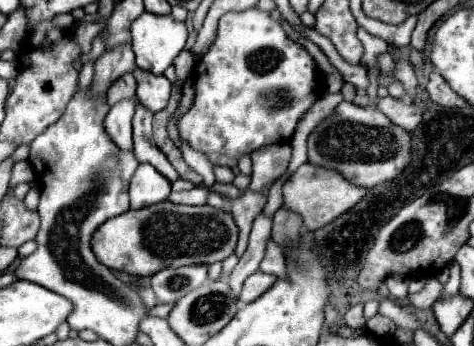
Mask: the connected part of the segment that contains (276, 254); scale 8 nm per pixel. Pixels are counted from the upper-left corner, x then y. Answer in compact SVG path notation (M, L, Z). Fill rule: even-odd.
M268 241L266 255L264 255L262 263L260 263L260 271L272 273L276 277L284 277L286 275L286 271L284 271L284 253L274 241Z

